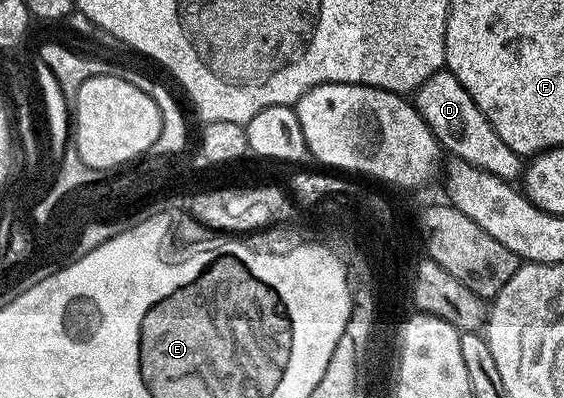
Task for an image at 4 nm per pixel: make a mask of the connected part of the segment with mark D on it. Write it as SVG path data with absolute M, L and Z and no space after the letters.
M445 68L427 79L413 96L415 108L433 130L440 147L454 159L463 160L475 168L501 177L503 180L518 181L525 170L522 157L516 155L511 147L493 129L472 96L458 82L456 76Z

